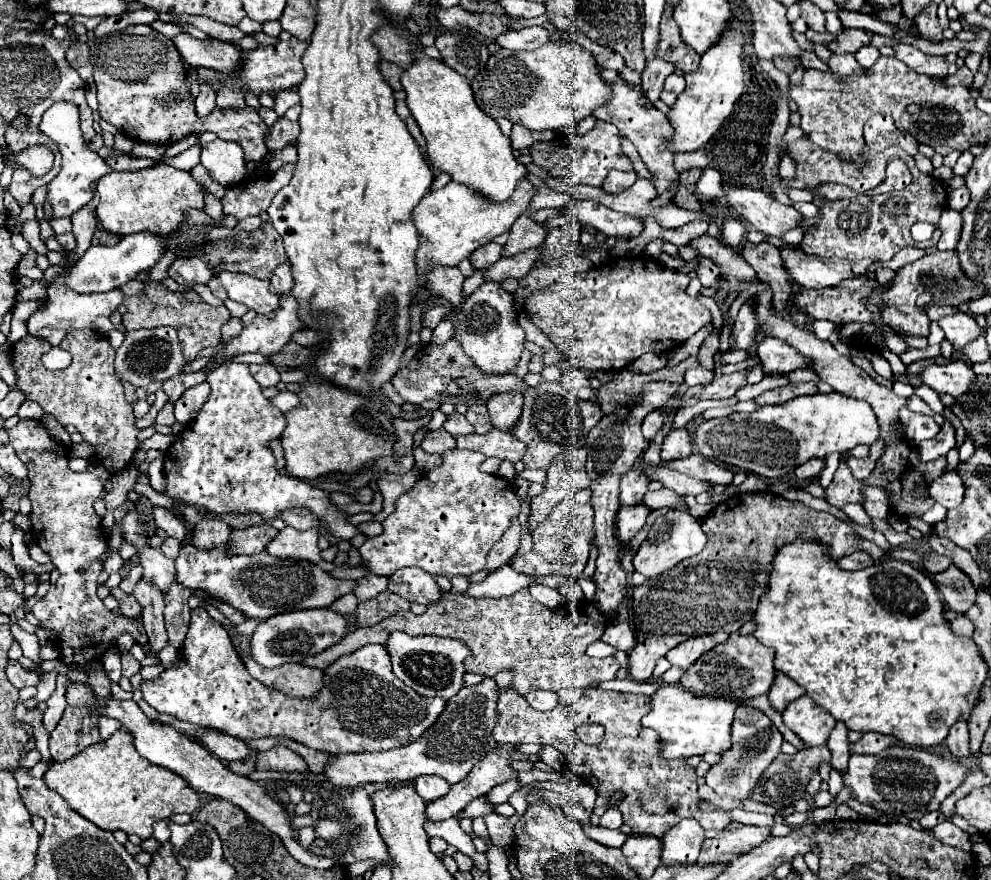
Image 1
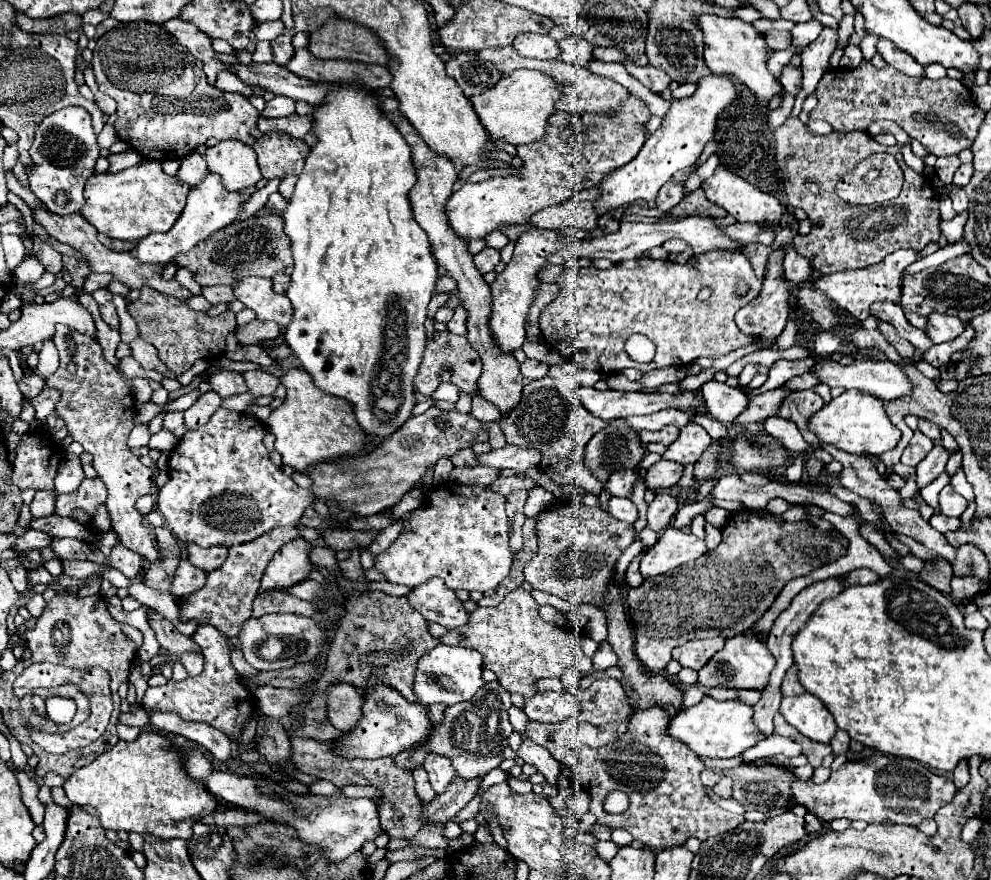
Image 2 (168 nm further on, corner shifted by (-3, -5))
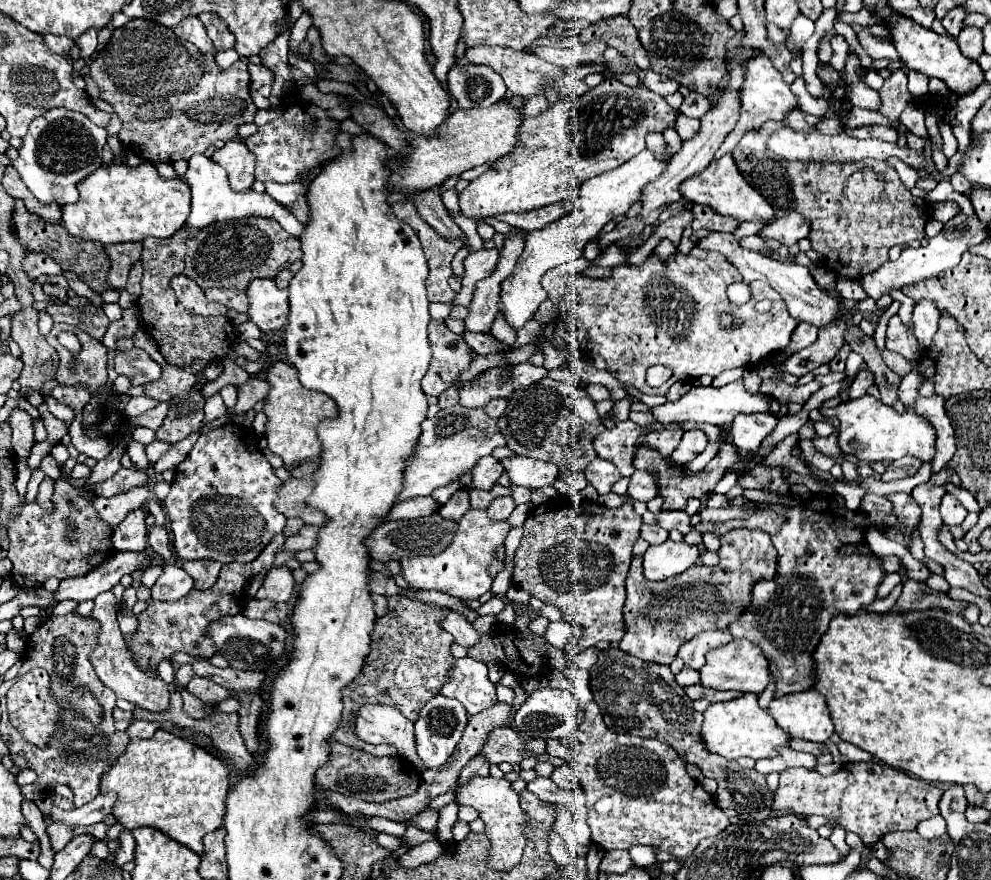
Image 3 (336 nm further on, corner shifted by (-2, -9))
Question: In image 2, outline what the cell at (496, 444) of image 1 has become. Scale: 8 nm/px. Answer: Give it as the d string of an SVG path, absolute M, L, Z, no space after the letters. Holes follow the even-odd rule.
M505 445L501 449L491 449L489 453L477 455L477 461L481 465L497 467L497 469L515 469L517 473L525 473L529 467L539 467L541 453L535 449L525 449L517 445Z

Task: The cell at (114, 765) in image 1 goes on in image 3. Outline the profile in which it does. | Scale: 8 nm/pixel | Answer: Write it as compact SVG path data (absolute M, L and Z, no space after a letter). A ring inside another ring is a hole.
M158 729L152 739L132 739L126 753L118 759L118 763L102 777L100 791L116 791L118 801L112 809L118 823L126 829L136 827L156 827L168 837L180 841L182 845L190 847L194 853L204 855L202 837L210 831L222 827L224 819L224 801L230 787L230 767L226 761L216 757L214 753L206 751L204 747L186 741L170 731Z

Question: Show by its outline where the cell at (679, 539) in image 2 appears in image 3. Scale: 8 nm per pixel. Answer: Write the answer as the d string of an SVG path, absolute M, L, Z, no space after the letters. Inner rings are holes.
M664 541L660 545L648 547L644 553L644 577L650 581L668 579L686 571L698 557L698 547L684 541Z

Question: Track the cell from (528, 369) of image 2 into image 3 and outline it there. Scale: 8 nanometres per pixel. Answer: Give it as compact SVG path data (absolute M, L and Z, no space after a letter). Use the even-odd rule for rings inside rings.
M532 363L486 369L474 379L472 385L460 387L460 405L484 407L490 399L508 399L516 391L516 387L524 389L546 377L546 373L548 371L544 367L536 367Z

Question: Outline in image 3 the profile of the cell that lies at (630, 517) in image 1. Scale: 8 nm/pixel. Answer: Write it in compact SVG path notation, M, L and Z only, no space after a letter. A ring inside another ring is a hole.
M660 511L658 525L666 531L678 529L682 535L686 535L690 531L690 517L684 511Z

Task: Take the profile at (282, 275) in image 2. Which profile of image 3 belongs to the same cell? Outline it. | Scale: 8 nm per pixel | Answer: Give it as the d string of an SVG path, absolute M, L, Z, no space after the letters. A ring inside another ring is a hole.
M296 261L296 263L292 263L290 267L286 267L286 269L282 269L280 273L278 273L278 277L274 279L276 281L276 285L280 287L280 289L286 289L288 287L288 283L290 283L290 279L296 275L296 271L302 267L302 263L300 261Z

